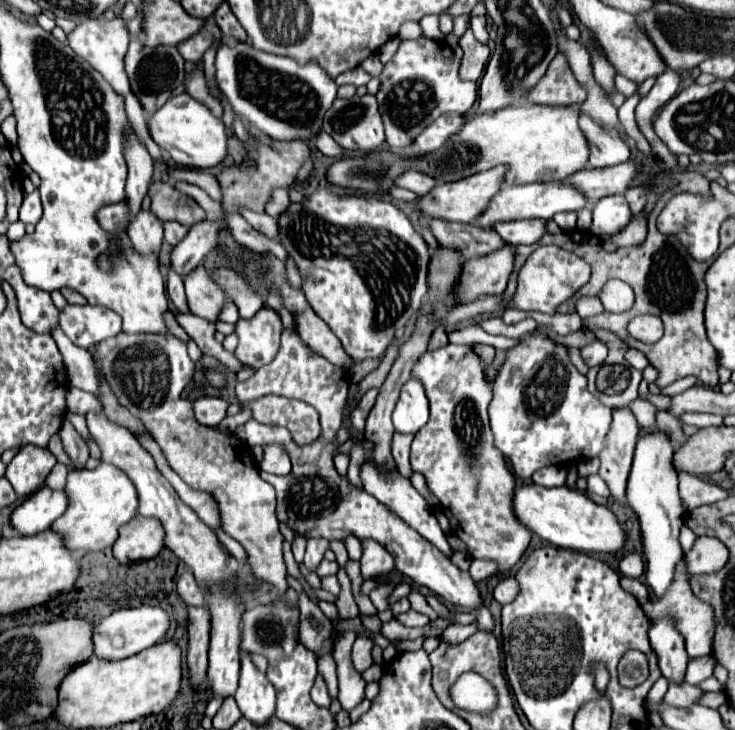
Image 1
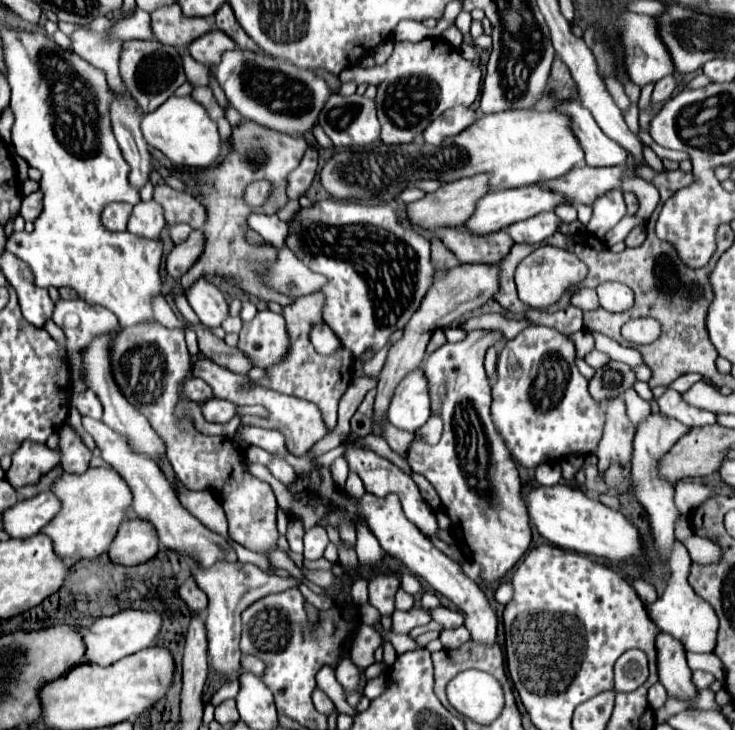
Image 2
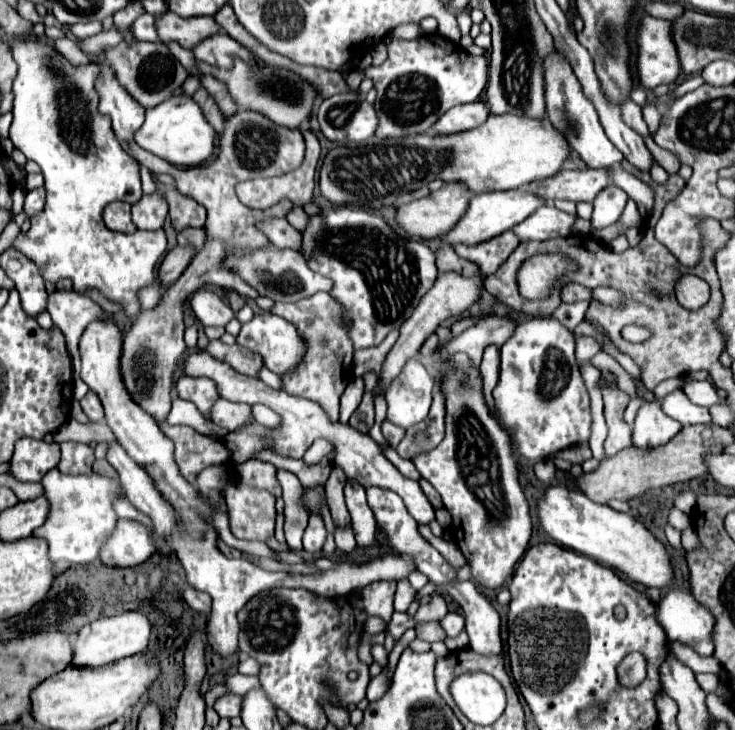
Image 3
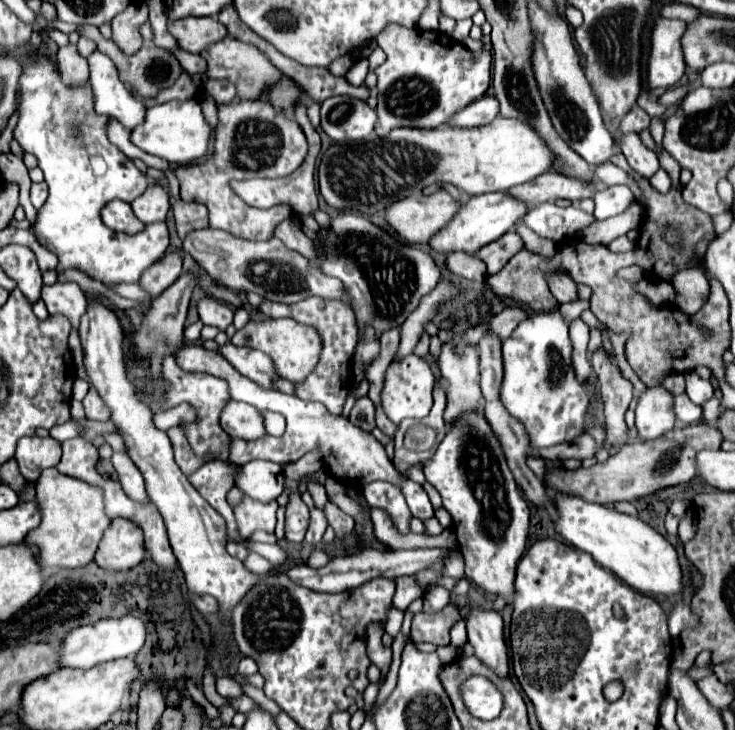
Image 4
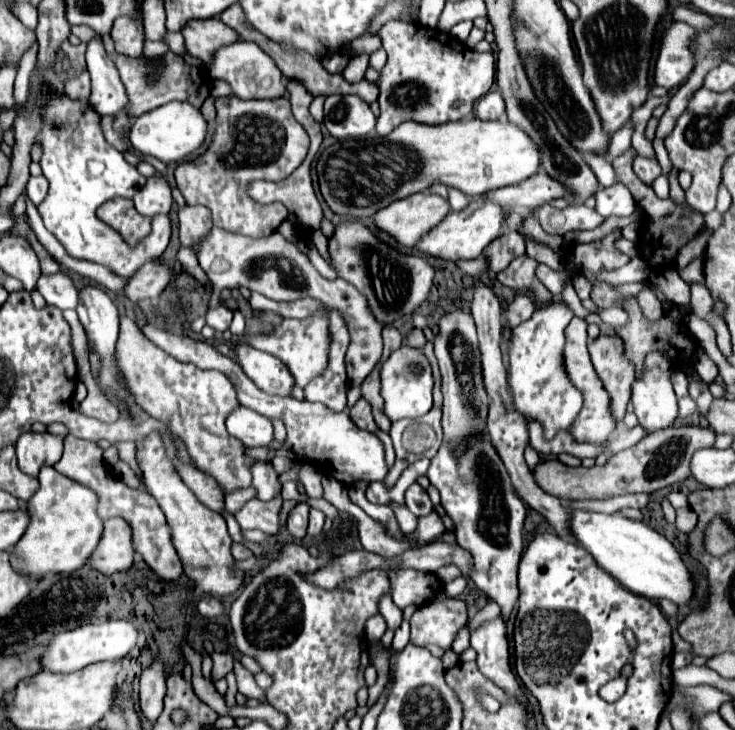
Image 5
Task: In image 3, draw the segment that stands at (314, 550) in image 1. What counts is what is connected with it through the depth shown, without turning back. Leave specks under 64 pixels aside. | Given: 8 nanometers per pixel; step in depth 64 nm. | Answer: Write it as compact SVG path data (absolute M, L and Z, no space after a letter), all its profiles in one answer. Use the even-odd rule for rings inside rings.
M314 514L314 516L310 516L310 524L304 532L304 550L312 552L312 554L320 554L324 540L326 540L324 520L320 514Z

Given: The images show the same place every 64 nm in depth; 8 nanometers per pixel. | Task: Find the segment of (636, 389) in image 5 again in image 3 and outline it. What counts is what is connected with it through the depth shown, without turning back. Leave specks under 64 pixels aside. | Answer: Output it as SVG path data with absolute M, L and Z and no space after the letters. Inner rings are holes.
M644 400L636 414L634 430L632 430L632 442L638 448L654 448L660 444L666 444L674 434L680 430L680 422L664 414L662 400Z

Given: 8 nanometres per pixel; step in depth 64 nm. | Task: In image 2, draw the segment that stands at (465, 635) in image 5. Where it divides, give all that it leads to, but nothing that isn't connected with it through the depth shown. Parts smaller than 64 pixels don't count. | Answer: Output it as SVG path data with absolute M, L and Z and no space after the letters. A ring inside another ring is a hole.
M444 606L434 608L432 616L434 616L434 620L436 620L436 622L438 622L438 624L440 624L444 630L458 628L458 626L462 626L462 624L464 624L464 616L462 616L460 612L452 612L452 610L444 608Z

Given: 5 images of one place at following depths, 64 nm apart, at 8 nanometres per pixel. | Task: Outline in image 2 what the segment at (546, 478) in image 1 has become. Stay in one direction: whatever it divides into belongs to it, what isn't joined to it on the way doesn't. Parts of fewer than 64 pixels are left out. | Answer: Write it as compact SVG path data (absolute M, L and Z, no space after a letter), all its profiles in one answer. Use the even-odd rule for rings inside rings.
M540 464L536 468L536 480L544 486L554 486L562 478L562 470L558 464Z

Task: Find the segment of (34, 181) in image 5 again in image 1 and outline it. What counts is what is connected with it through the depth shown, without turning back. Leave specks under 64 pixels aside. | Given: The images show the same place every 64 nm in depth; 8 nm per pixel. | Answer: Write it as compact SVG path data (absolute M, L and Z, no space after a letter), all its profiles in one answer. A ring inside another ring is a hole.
M36 190L36 192L24 196L22 208L20 208L20 220L24 224L38 224L40 216L42 216L42 204L40 204L40 194Z

